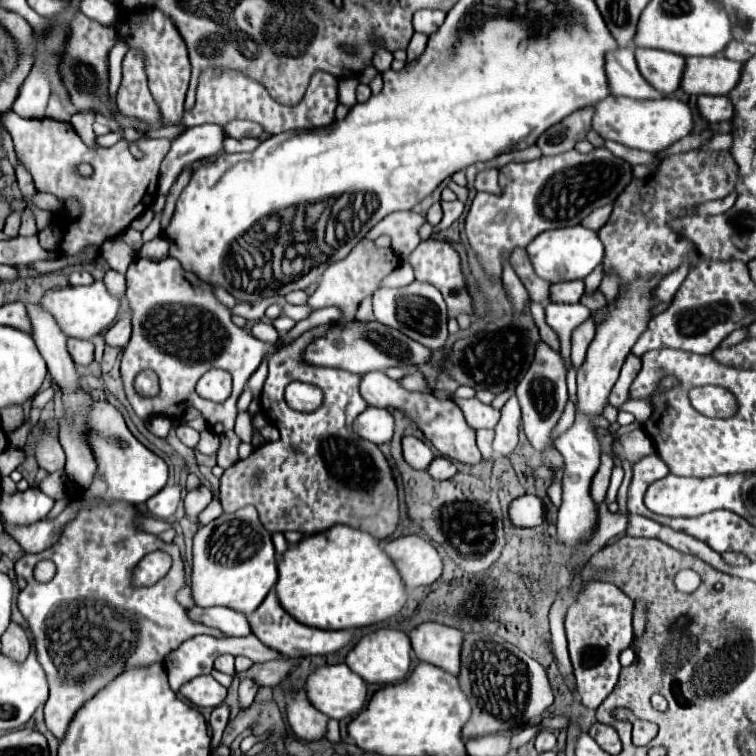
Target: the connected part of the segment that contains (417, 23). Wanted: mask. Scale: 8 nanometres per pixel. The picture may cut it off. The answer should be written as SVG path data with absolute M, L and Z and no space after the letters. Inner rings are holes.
M418 10L418 12L414 12L414 20L412 20L414 30L430 36L442 26L444 16L446 16L446 12L442 12L442 10Z

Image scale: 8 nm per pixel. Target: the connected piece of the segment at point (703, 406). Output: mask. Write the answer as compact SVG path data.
M698 386L688 392L692 406L708 418L728 418L738 412L734 394L720 386Z

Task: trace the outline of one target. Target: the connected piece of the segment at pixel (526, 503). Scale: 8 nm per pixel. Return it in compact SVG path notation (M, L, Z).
M526 494L510 502L508 516L510 516L510 522L520 528L540 526L544 520L544 504L538 496Z

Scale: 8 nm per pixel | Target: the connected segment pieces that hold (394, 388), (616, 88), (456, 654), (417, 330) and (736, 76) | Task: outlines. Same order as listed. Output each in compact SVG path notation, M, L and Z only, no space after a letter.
M384 372L364 374L362 384L360 384L360 394L368 402L368 406L400 410L412 424L416 424L424 432L426 440L430 440L432 446L442 456L446 456L446 458L450 456L450 460L458 460L462 464L478 464L482 460L478 446L476 446L476 430L466 424L462 410L452 400L444 400L434 394L410 392L410 390L402 388L396 380L390 380Z
M632 44L630 48L620 48L606 56L606 78L610 80L610 92L614 96L628 96L636 100L664 98L664 94L656 92L638 72Z
M424 622L408 634L418 660L434 664L454 676L460 672L460 648L464 634L452 626Z
M414 280L412 284L402 286L402 288L380 288L372 296L372 308L374 308L374 316L380 324L398 328L402 334L406 334L408 338L420 342L422 346L426 346L430 350L444 348L444 344L448 340L446 304L444 304L438 288L434 288L432 284Z
M724 56L686 58L686 72L680 88L686 94L728 94L740 80L742 64Z

